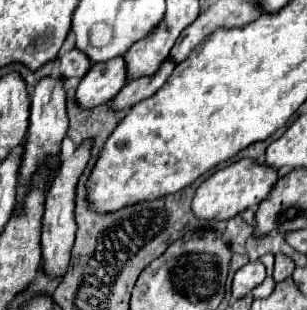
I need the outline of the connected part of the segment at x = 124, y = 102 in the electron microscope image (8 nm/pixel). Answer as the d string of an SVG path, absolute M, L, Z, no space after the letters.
M171 57L167 61L163 61L163 65L159 65L159 69L151 75L151 77L137 77L135 81L129 81L117 95L115 99L111 101L113 109L119 109L119 111L125 111L129 107L133 107L135 103L151 97L165 81L167 77L171 75L171 71L175 69L175 61L171 61Z

